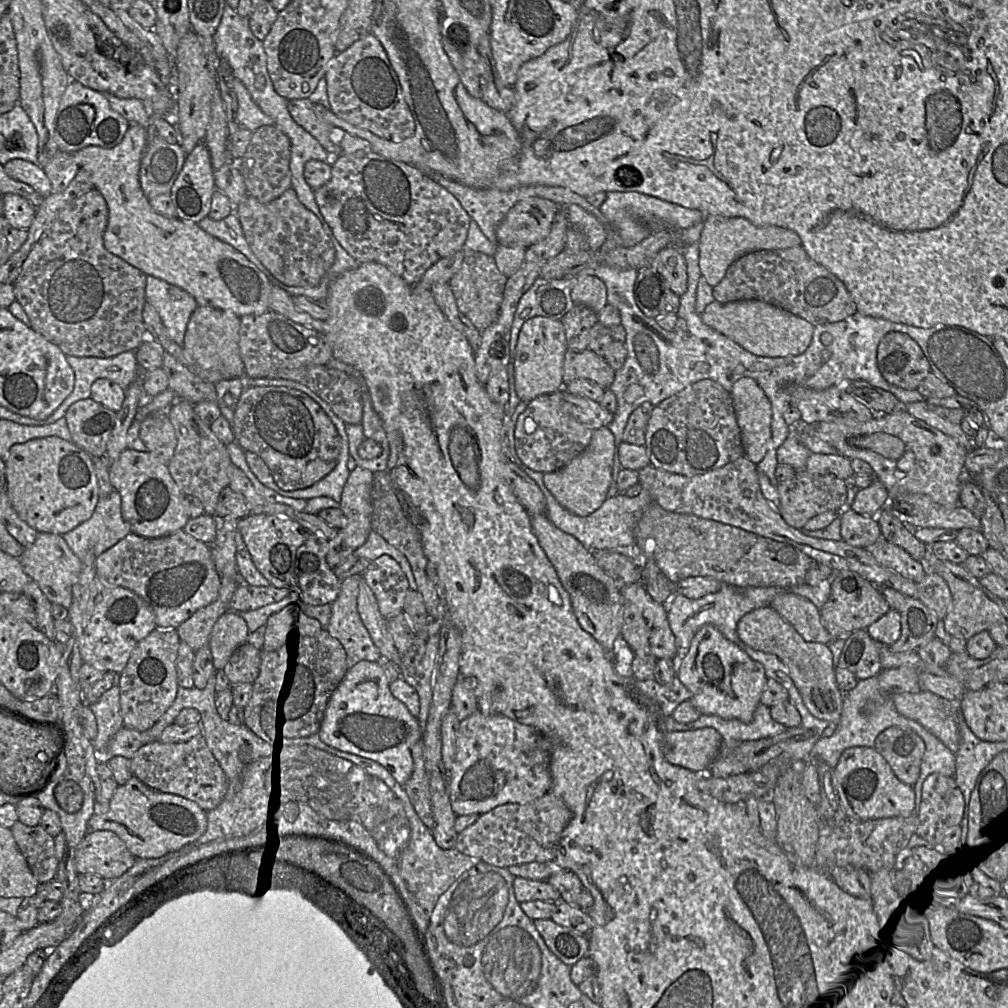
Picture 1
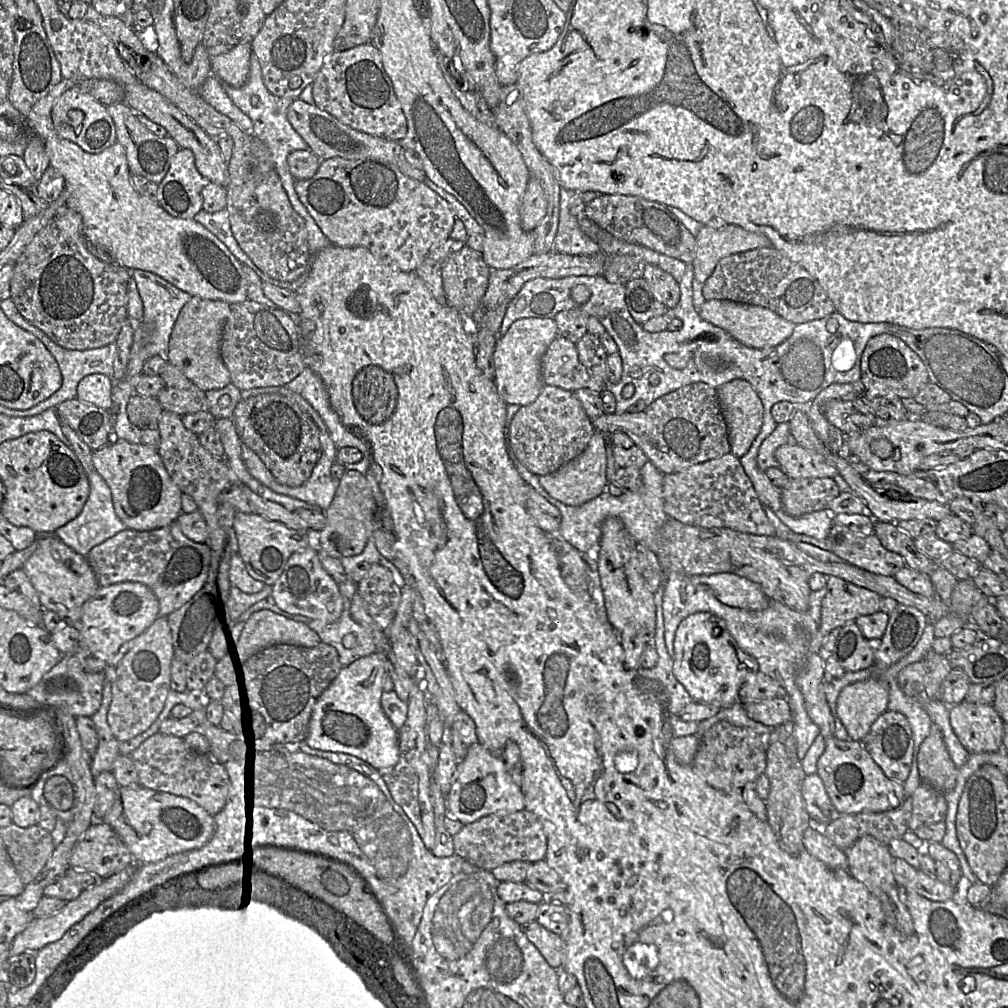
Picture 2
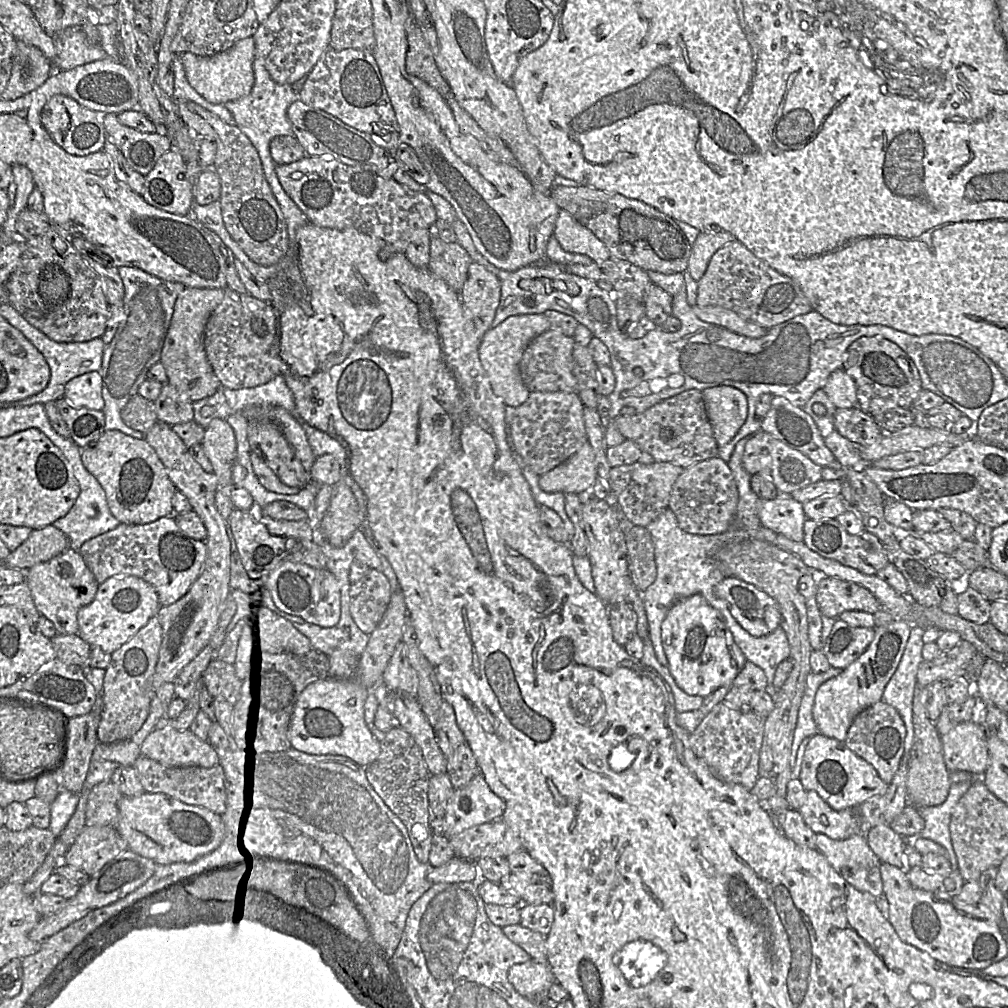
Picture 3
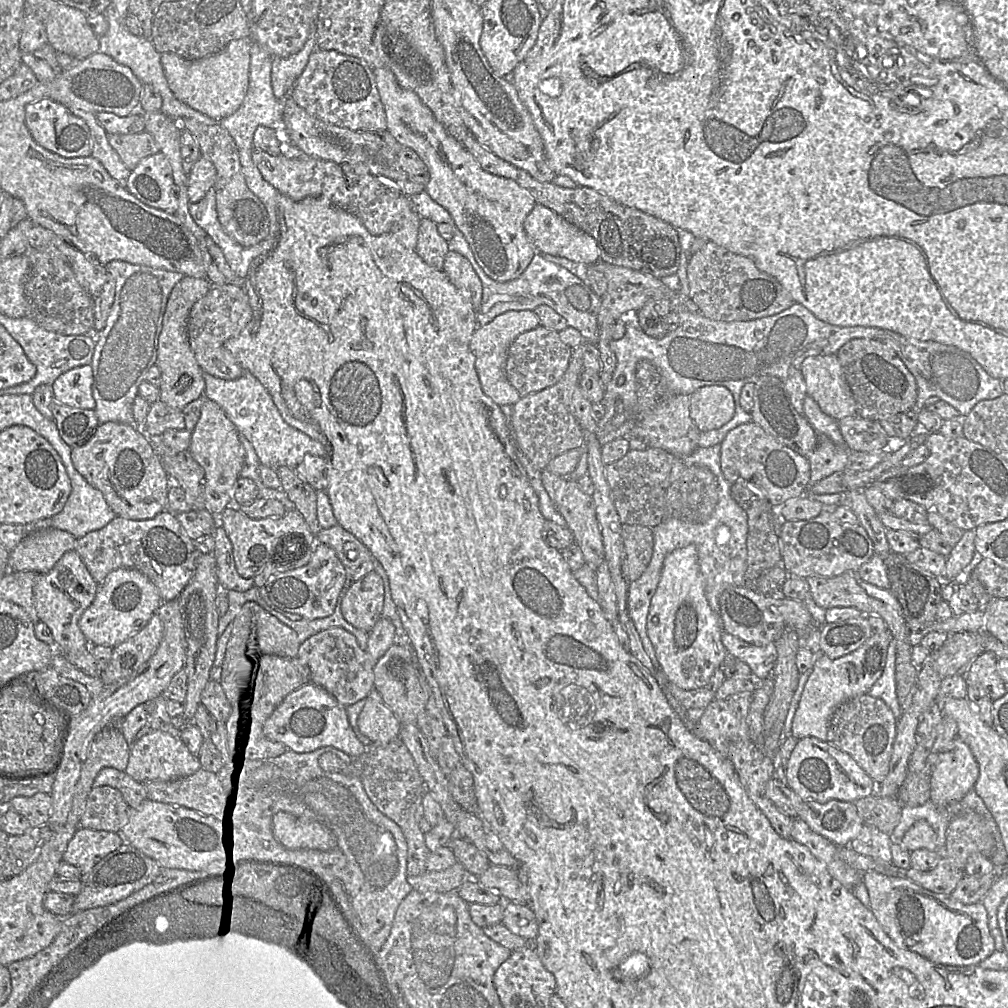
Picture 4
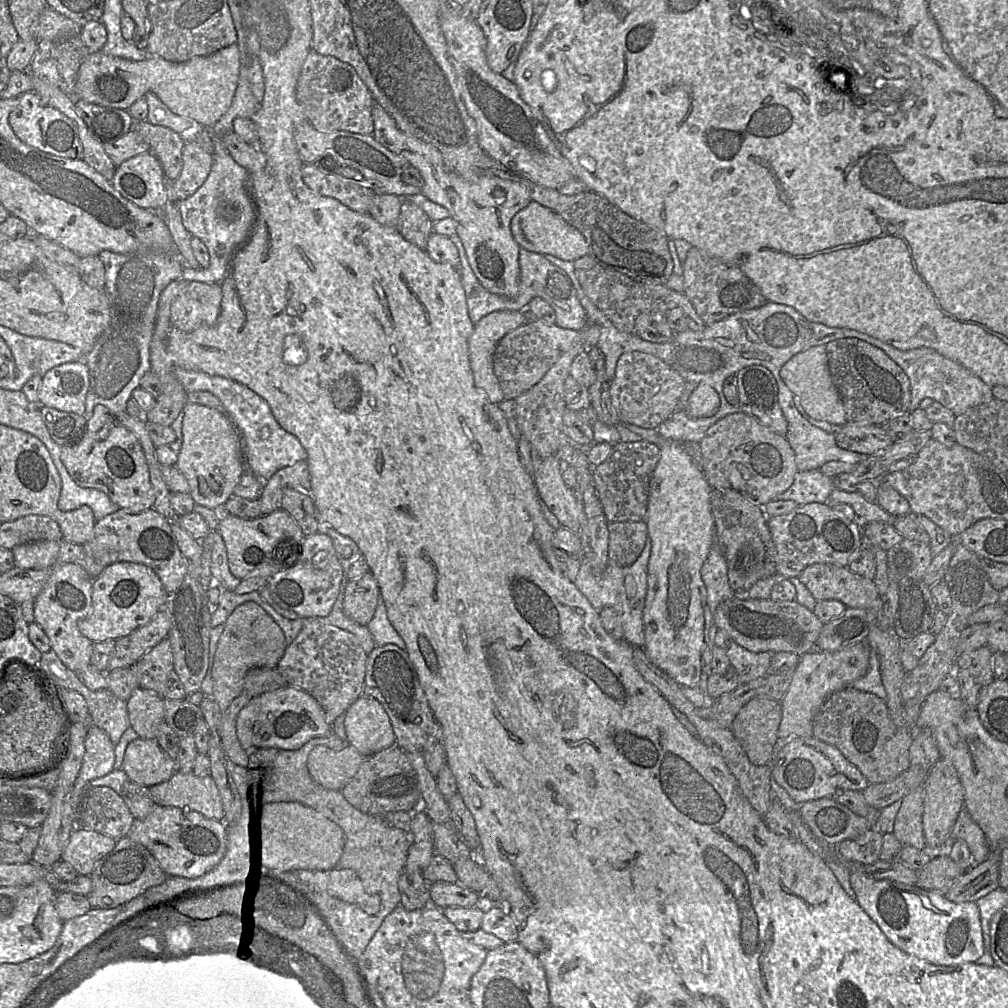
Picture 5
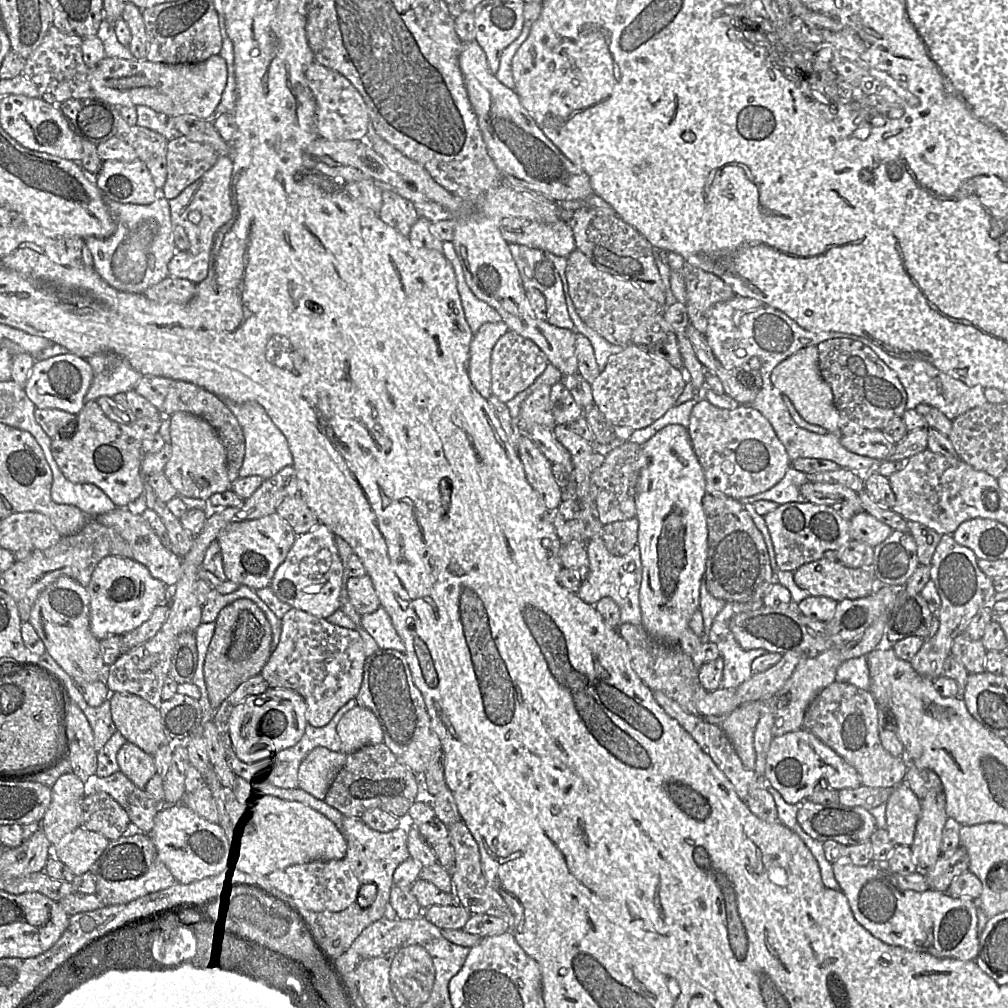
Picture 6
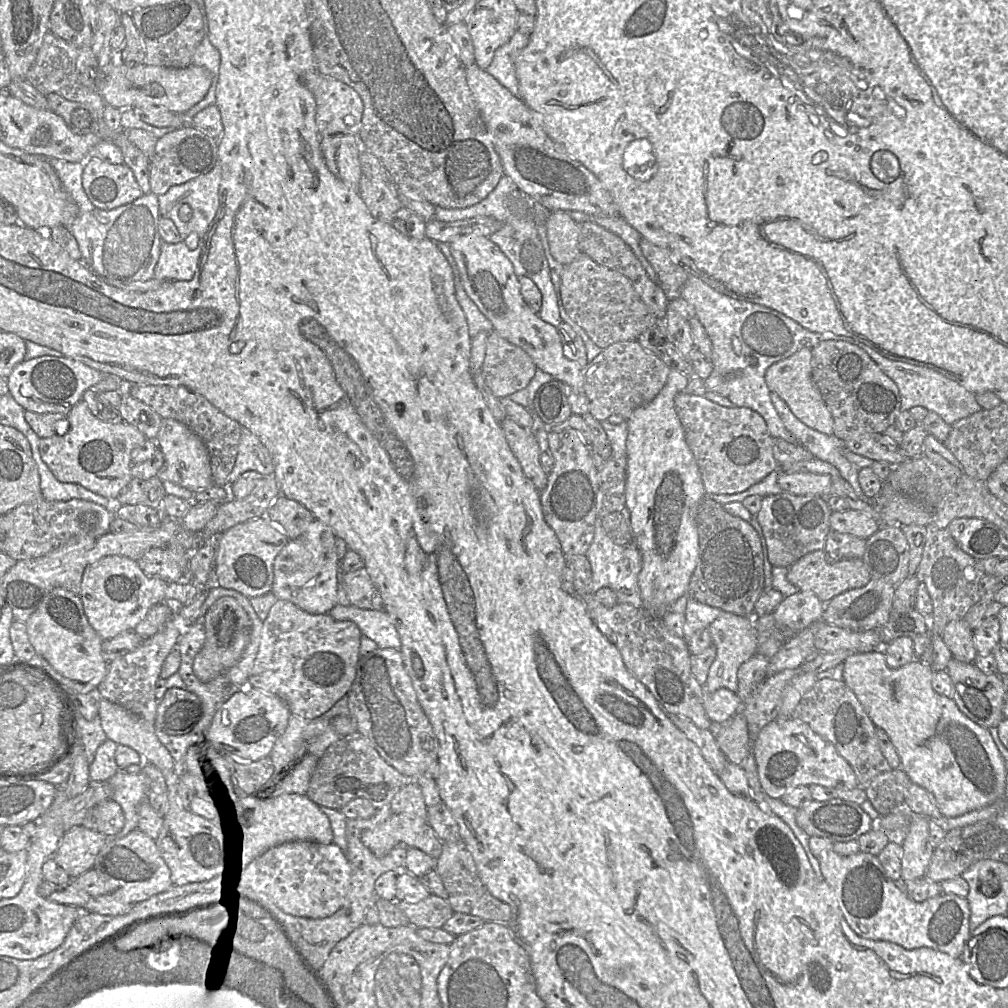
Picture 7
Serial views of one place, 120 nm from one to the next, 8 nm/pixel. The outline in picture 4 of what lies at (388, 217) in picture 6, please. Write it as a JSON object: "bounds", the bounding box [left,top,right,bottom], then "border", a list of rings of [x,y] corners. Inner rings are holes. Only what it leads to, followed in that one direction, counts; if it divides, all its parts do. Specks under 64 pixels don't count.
{"bounds":[415,218,449,270],"border":[[[421,218],[415,251],[422,260],[437,270],[443,270],[444,258],[449,250],[449,241],[439,234],[437,224]]]}

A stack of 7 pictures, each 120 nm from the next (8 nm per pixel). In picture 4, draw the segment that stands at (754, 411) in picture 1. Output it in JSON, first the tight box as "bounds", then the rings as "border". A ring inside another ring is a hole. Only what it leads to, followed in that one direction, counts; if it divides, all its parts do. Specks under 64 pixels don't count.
{"bounds":[690,386,734,432],"border":[[[702,386],[690,394],[690,417],[701,432],[721,428],[734,414],[733,394],[724,386]]]}

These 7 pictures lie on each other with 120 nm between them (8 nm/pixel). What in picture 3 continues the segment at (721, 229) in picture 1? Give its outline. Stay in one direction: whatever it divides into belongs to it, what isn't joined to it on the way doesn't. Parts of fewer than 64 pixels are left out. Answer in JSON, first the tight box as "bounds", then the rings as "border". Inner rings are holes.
{"bounds":[687,231,736,281],"border":[[[727,231],[700,232],[692,244],[688,261],[687,270],[691,277],[695,281],[699,281],[707,270],[715,252],[734,239],[736,238]]]}

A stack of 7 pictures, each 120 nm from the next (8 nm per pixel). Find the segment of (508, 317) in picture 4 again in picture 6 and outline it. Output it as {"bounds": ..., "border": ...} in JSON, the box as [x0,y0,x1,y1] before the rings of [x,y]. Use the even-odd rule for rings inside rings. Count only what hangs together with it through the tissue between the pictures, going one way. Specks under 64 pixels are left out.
{"bounds":[469,321,508,399],"border":[[[504,321],[484,323],[470,343],[469,378],[477,391],[489,399],[491,391],[491,354],[498,339],[508,331]]]}

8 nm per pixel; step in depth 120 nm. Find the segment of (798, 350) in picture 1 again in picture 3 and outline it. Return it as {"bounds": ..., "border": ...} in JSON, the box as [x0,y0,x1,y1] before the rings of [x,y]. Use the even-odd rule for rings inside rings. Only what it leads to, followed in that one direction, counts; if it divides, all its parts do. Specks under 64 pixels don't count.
{"bounds":[692,305,767,338],"border":[[[695,305],[692,309],[700,320],[726,328],[748,338],[761,338],[767,333],[766,328],[720,306],[701,307]]]}

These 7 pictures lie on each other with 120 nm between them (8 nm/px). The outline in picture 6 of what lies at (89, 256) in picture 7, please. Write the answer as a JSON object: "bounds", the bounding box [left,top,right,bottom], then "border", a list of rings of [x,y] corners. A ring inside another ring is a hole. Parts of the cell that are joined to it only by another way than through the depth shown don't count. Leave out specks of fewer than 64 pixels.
{"bounds":[84,192,178,294],"border":[[[159,192],[157,199],[148,205],[107,202],[107,206],[116,222],[115,232],[105,239],[93,236],[84,239],[85,245],[93,256],[93,268],[114,289],[143,294],[149,287],[169,277],[168,264],[178,251],[173,238],[174,225],[170,216],[169,200]]]}

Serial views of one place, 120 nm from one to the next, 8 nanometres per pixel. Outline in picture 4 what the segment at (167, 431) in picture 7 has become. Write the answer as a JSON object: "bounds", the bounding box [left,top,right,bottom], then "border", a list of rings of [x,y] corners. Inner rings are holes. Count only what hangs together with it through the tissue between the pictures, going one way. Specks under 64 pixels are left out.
{"bounds":[188,400,245,515],"border":[[[206,400],[201,406],[188,452],[204,470],[206,509],[213,515],[221,515],[227,507],[234,505],[233,490],[245,462],[245,450],[239,431],[216,402]]]}

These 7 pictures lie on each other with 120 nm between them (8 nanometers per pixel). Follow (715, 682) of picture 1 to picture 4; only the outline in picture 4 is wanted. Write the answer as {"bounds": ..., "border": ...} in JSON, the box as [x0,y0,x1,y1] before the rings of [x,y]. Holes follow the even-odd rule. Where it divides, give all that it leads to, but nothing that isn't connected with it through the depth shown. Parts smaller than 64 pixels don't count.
{"bounds":[647,544,727,690],"border":[[[690,544],[676,549],[664,559],[647,616],[647,635],[660,668],[671,683],[684,690],[707,686],[727,654],[721,640],[721,619],[711,608],[705,588],[696,546]]]}

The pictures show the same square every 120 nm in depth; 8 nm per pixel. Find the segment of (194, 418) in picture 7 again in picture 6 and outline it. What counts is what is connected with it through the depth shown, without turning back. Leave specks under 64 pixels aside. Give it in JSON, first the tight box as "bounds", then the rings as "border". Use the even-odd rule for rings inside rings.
{"bounds":[133,376,245,481],"border":[[[142,376],[133,390],[154,405],[162,417],[169,417],[176,412],[186,412],[208,422],[216,430],[225,447],[230,481],[239,478],[239,470],[245,456],[245,439],[236,417],[222,399],[195,384],[160,376]]]}

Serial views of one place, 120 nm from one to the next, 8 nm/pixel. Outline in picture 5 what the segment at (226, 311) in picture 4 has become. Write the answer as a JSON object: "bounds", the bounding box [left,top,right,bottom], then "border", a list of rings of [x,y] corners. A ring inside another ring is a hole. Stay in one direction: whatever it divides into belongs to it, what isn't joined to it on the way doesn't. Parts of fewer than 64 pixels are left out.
{"bounds":[171,282,222,333],"border":[[[189,282],[171,304],[172,327],[187,333],[214,325],[222,301],[220,283]]]}

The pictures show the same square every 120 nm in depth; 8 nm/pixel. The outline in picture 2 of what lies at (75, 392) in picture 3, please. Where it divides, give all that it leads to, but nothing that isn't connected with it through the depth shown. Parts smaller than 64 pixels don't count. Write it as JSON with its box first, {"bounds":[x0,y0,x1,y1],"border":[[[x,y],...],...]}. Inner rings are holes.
{"bounds":[76,374,112,411],"border":[[[90,374],[77,385],[76,398],[112,411],[112,380],[104,374]]]}

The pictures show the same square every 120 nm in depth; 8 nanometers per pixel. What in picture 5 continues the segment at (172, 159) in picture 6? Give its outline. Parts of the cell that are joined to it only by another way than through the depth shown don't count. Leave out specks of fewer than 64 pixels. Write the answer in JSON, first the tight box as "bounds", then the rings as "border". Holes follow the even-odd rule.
{"bounds":[174,140,212,200],"border":[[[193,140],[185,143],[182,159],[183,168],[174,180],[174,191],[179,200],[186,199],[197,191],[207,179],[212,166],[212,155]]]}

